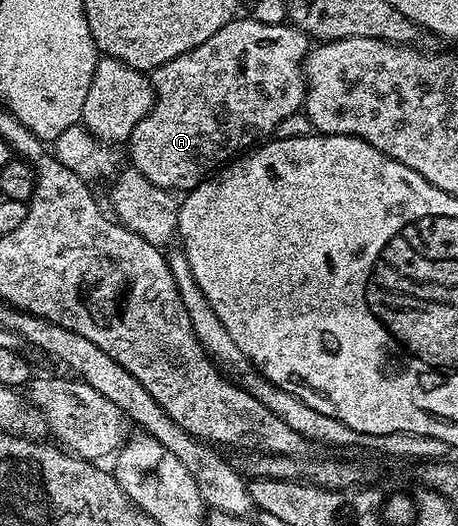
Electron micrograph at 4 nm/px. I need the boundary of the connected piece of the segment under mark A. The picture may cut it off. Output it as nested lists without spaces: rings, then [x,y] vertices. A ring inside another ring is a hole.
[[[233,19],[229,23],[225,23],[225,27],[221,27],[221,31],[217,31],[217,35],[205,39],[205,43],[201,43],[201,47],[197,47],[191,53],[177,55],[177,59],[157,67],[150,74],[151,85],[155,89],[155,105],[149,111],[149,115],[145,115],[145,119],[141,119],[141,123],[137,123],[137,127],[133,127],[129,138],[129,146],[131,145],[130,164],[149,183],[155,184],[157,188],[168,191],[176,191],[175,189],[190,191],[194,189],[195,186],[206,181],[208,176],[214,174],[224,163],[230,162],[236,155],[250,150],[256,143],[270,138],[274,134],[275,128],[281,123],[281,119],[298,113],[304,108],[307,96],[307,83],[303,76],[303,60],[306,59],[309,52],[309,38],[307,34],[302,33],[300,29],[295,28],[290,23],[270,25],[269,23],[261,23],[254,19],[248,19],[248,21],[239,20]]]

